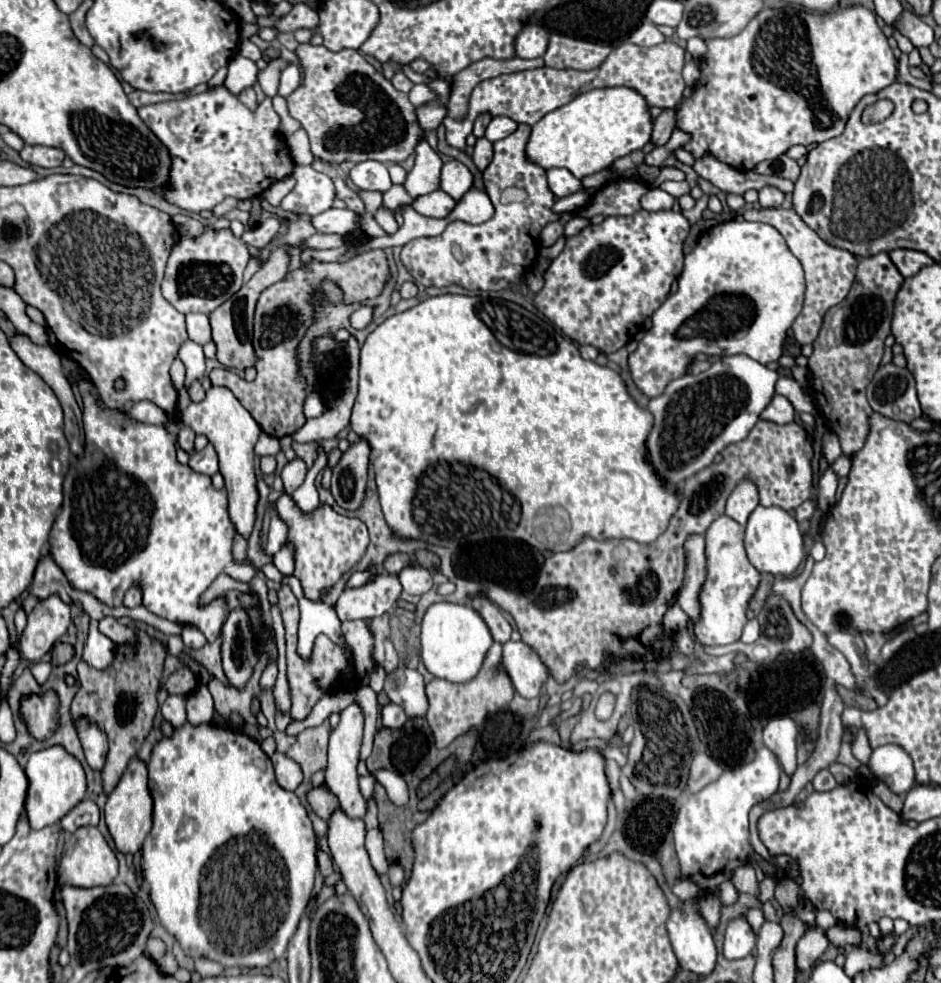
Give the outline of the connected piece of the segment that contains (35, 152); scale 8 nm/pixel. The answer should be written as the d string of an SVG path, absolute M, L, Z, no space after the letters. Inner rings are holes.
M24 145L24 149L20 151L20 157L28 163L28 165L38 165L44 169L52 169L52 167L60 167L62 159L66 157L62 149L56 147L30 147Z

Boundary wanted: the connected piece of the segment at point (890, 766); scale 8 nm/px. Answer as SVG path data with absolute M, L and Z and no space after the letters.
M880 745L872 751L868 767L894 793L908 793L914 787L914 767L910 755L898 745Z

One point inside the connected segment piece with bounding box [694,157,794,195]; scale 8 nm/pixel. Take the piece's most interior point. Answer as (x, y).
(729, 180)

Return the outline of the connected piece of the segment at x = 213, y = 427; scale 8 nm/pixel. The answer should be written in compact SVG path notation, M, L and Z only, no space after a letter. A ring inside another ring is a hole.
M210 387L202 401L190 403L184 409L182 421L196 433L206 435L208 441L214 445L220 459L220 473L226 481L230 519L236 531L248 537L254 525L254 509L258 501L256 475L254 475L254 445L262 433L260 425L254 421L248 409L244 409L244 405L234 397L234 393L228 387Z

